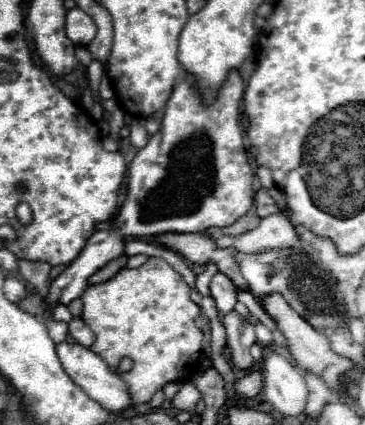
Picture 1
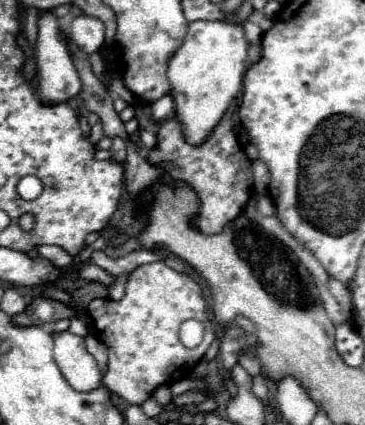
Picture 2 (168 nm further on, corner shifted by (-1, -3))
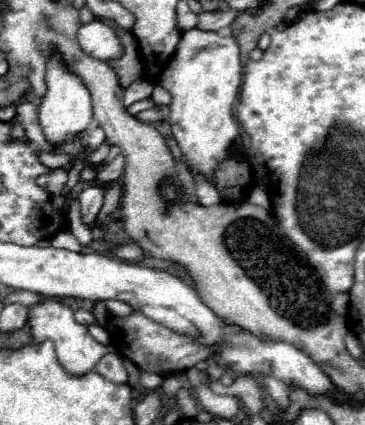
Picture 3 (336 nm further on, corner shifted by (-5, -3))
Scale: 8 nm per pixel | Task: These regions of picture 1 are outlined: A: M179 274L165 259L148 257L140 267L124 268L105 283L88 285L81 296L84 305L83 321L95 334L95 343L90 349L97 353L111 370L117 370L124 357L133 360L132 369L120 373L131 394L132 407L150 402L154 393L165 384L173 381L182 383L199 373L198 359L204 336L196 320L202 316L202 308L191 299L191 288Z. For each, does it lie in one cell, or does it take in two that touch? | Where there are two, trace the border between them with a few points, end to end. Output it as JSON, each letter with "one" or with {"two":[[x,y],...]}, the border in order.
{"A":"one"}

